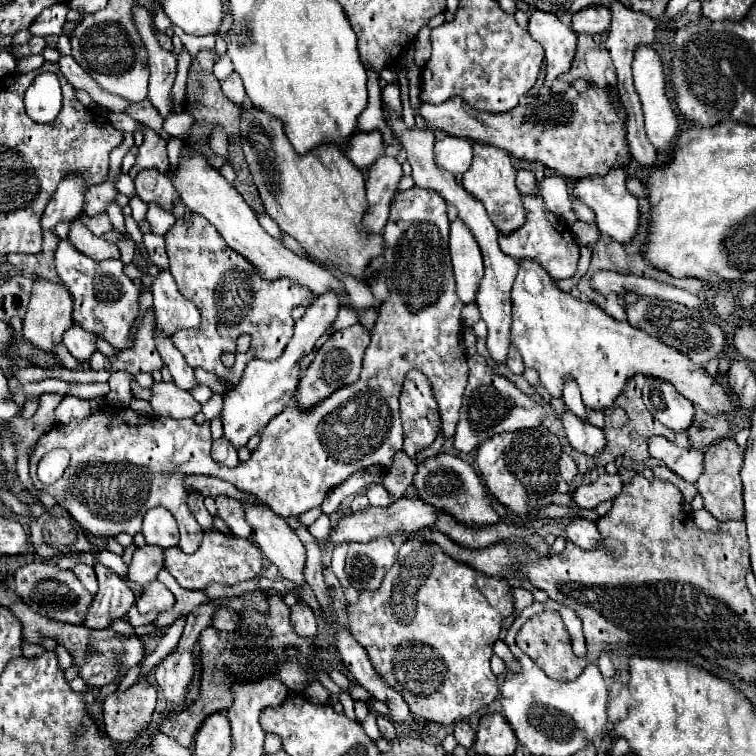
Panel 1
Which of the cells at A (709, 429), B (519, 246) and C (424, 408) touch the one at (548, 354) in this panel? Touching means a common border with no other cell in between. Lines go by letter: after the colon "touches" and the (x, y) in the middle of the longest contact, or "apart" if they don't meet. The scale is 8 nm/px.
A: touches (708, 413)
B: touches (540, 265)
C: apart

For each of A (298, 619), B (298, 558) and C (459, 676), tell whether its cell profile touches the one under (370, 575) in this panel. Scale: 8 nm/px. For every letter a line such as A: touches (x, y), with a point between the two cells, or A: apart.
A: apart
B: apart
C: touches (384, 574)

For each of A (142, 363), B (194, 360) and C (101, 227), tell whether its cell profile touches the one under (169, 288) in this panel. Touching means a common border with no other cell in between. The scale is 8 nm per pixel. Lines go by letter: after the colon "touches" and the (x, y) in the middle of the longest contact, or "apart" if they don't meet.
A: touches (154, 315)
B: touches (186, 299)
C: apart

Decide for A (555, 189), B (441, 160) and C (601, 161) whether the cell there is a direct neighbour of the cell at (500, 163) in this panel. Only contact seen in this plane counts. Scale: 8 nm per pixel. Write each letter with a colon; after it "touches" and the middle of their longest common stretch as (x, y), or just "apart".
A: apart
B: touches (471, 159)
C: touches (493, 146)

